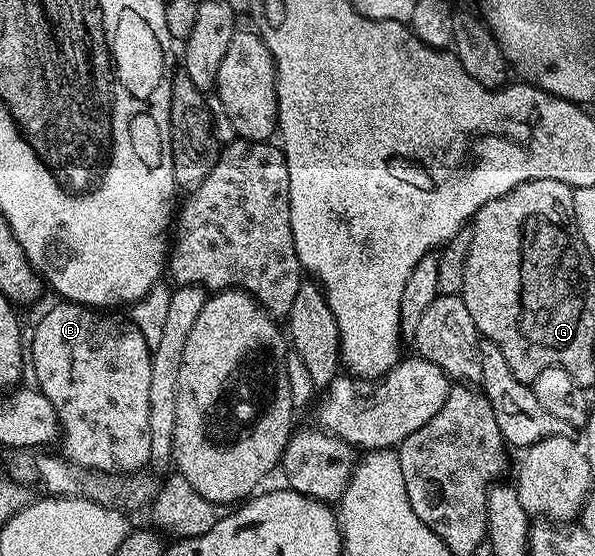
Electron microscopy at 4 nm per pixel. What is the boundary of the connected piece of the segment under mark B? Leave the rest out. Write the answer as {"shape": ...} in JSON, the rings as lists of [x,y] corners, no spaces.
{"shape":[[[56,303],[52,310],[41,319],[36,325],[36,330],[30,333],[32,338],[32,358],[34,359],[34,375],[36,385],[41,393],[50,399],[54,411],[60,420],[60,432],[62,442],[64,441],[63,456],[74,465],[83,469],[93,469],[101,473],[111,473],[113,475],[136,475],[145,464],[151,462],[150,455],[150,363],[152,362],[152,350],[148,341],[138,331],[138,327],[127,316],[115,317],[117,314],[112,311],[97,311],[87,309],[84,305],[74,305],[71,303]]]}

